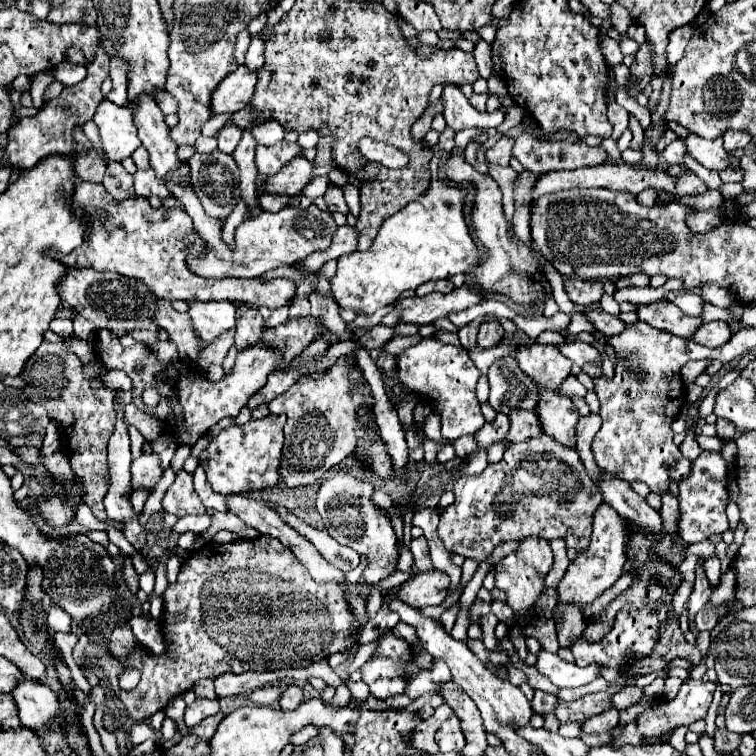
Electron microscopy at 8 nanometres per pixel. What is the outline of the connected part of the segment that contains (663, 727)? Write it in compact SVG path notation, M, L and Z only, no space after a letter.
M688 679L682 683L678 695L672 701L664 701L658 709L646 709L638 719L638 729L646 739L656 739L664 733L672 733L680 725L690 725L706 717L706 711L712 701L716 683L712 681L694 681Z

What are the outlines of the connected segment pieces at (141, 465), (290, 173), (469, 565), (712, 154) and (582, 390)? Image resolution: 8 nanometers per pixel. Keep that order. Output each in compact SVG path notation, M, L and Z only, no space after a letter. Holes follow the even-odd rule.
M142 453L132 461L132 487L154 489L158 479L162 477L162 465L158 453Z
M296 157L284 169L280 169L280 173L276 173L274 177L266 177L264 189L270 193L296 197L304 191L304 187L310 183L312 177L314 177L314 163L308 161L306 157Z
M466 559L464 561L464 565L462 565L462 575L461 575L461 588L464 589L468 581L472 579L472 575L476 573L476 569L478 569L478 561L472 561L472 559Z
M686 135L684 145L686 145L688 153L704 167L716 169L716 171L722 171L728 167L728 153L722 147L722 137L704 139L704 137L696 137L696 135ZM702 141L714 141L714 143L702 143Z
M568 375L566 381L560 385L558 391L560 391L562 395L566 395L566 397L574 397L574 395L584 397L584 395L586 395L586 387L576 379L576 375Z

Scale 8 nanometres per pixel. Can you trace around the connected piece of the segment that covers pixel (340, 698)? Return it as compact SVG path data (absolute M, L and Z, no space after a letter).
M346 685L336 689L335 696L332 701L325 701L328 705L347 705L351 698L351 692Z

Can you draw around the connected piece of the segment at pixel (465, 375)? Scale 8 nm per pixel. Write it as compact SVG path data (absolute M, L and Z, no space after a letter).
M424 337L418 345L404 349L396 355L398 379L412 391L422 403L428 403L438 411L442 419L442 435L456 441L462 435L476 433L484 425L484 415L480 411L480 401L476 399L476 383L480 371L468 357L464 347L442 345L434 337Z

